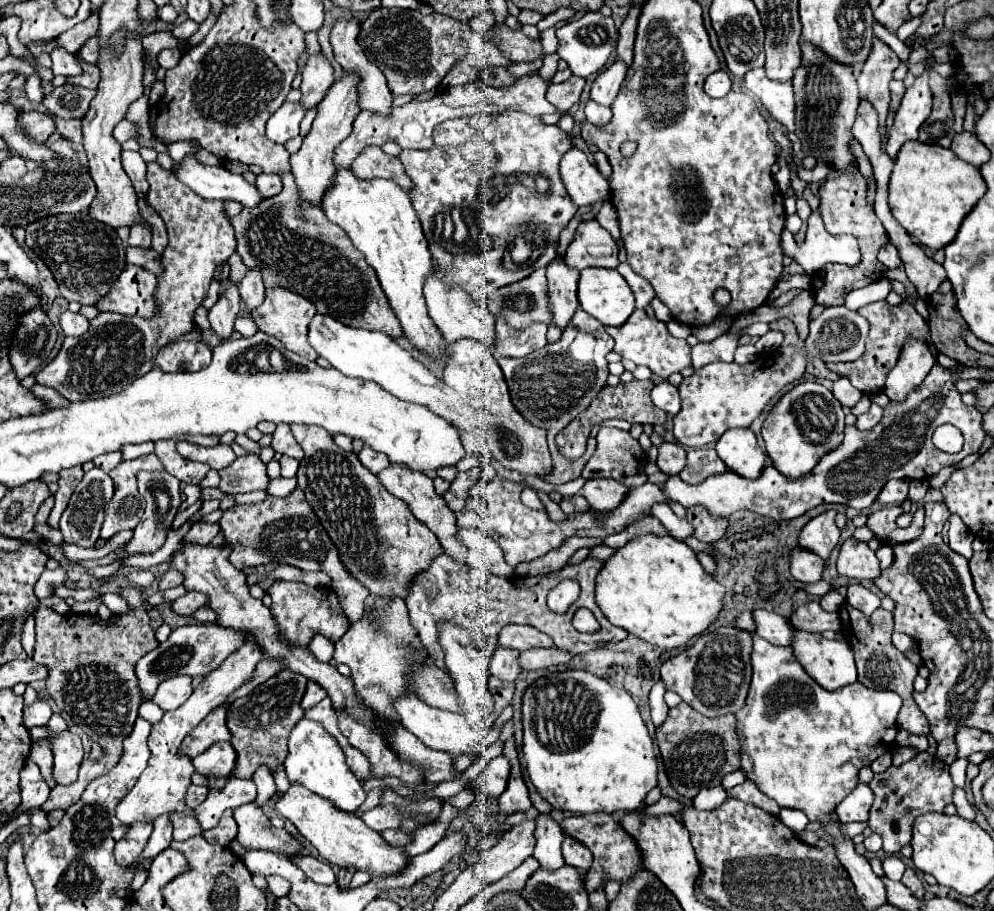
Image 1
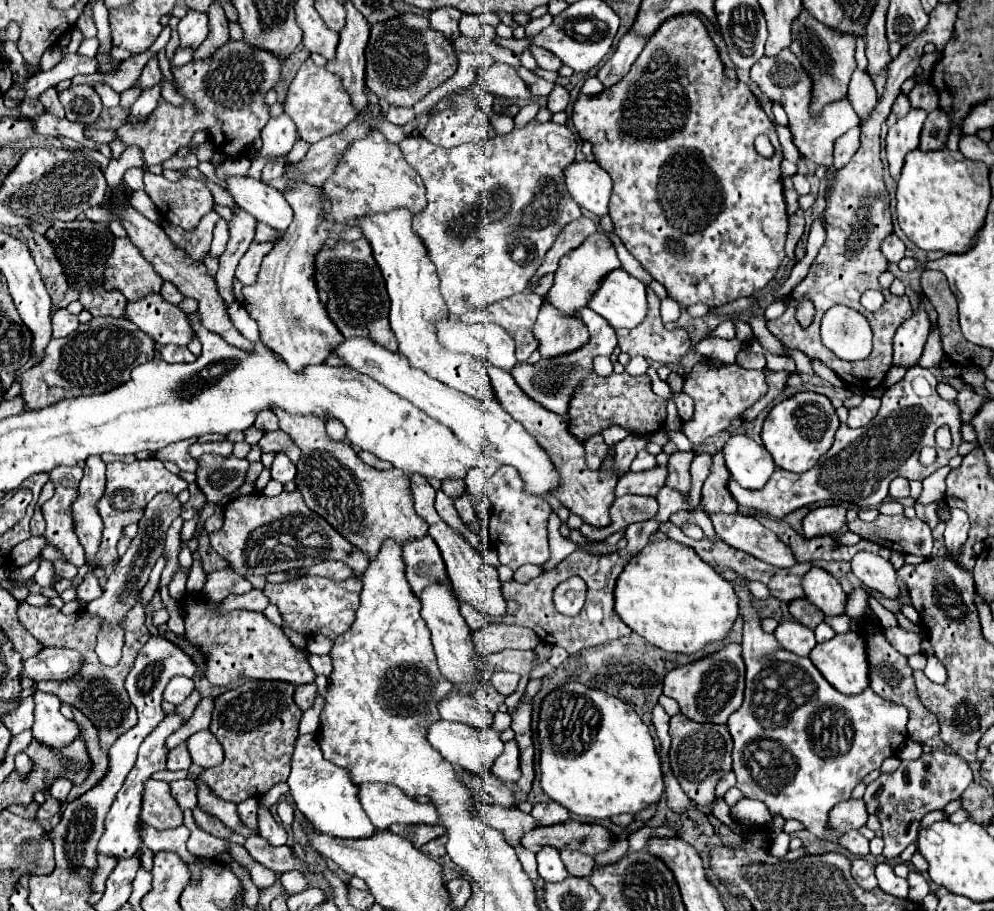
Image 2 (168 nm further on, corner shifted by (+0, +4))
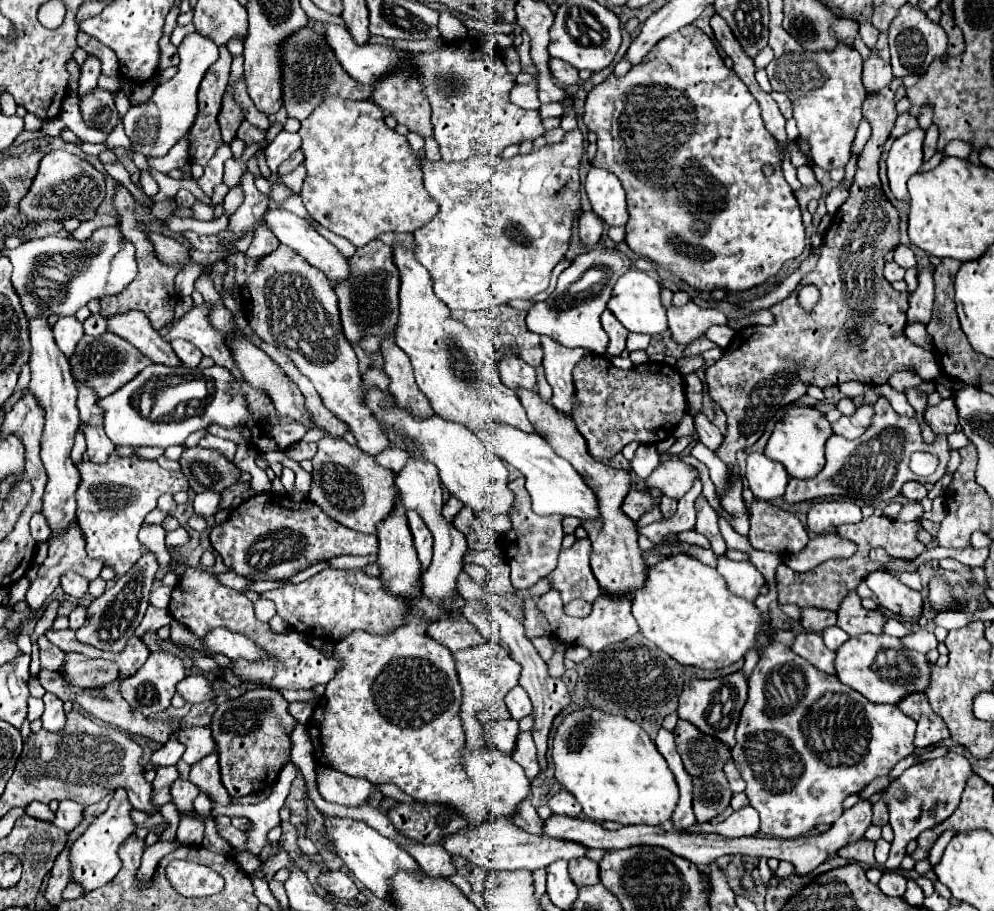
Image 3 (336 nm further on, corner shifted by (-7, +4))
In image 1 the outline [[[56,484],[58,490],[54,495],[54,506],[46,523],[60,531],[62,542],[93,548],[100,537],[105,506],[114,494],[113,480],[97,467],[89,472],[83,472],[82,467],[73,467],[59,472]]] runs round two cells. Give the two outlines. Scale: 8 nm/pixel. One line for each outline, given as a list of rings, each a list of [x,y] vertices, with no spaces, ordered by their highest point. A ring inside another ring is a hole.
[[[82,467],[67,468],[64,471],[58,473],[57,479],[57,493],[54,495],[54,506],[47,519],[47,524],[51,528],[60,528],[60,518],[63,511],[66,510],[71,496],[75,491],[75,487],[79,485],[84,476]]]
[[[93,467],[89,472],[84,472],[81,482],[75,487],[70,502],[60,518],[58,531],[62,534],[62,542],[83,546],[83,548],[93,548],[100,537],[105,506],[113,494],[114,482],[108,473],[97,467]]]

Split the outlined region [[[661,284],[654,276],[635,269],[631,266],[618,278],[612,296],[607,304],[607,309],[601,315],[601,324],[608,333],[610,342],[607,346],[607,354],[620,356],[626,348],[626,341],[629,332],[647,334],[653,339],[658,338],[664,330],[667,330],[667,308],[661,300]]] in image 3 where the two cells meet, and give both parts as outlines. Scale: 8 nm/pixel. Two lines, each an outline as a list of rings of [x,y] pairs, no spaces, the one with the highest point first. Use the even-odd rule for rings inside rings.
[[[631,266],[618,278],[612,296],[607,304],[607,309],[614,313],[614,317],[626,327],[629,332],[647,334],[653,339],[658,338],[664,330],[667,330],[667,308],[661,300],[661,284],[654,276],[635,269]]]
[[[609,309],[604,310],[604,313],[602,313],[601,324],[610,338],[607,346],[607,354],[610,356],[620,356],[621,352],[626,348],[626,338],[629,331],[614,317],[614,313]]]

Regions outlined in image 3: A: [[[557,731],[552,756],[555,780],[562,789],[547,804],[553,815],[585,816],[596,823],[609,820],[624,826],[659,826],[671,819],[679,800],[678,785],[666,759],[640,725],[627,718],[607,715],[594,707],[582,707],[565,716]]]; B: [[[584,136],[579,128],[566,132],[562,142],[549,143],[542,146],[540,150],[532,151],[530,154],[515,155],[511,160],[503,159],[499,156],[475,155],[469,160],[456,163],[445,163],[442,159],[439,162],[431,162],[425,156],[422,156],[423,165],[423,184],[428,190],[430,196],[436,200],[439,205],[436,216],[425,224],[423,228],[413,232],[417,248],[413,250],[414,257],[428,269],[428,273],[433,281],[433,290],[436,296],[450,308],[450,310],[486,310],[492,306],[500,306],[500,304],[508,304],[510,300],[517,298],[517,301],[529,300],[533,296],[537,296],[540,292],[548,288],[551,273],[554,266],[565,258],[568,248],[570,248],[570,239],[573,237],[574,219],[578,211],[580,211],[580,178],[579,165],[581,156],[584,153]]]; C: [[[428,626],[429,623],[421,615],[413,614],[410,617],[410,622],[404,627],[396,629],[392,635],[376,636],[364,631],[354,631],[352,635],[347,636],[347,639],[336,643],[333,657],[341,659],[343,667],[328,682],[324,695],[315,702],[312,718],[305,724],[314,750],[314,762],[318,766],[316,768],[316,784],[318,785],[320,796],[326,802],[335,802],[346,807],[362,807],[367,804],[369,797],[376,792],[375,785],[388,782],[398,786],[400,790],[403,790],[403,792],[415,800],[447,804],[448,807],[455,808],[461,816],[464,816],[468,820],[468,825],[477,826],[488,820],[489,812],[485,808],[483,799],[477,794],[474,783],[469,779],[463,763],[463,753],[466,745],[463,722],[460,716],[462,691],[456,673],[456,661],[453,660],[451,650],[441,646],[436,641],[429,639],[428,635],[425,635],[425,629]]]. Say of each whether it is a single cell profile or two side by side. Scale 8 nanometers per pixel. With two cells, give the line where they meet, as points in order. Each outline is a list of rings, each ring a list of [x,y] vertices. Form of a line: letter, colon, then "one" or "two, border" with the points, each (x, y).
A: two, border (562, 789), (564, 788), (576, 800), (581, 808), (582, 815)
B: one
C: two, border (318, 766), (333, 767), (347, 775), (367, 779), (375, 784)

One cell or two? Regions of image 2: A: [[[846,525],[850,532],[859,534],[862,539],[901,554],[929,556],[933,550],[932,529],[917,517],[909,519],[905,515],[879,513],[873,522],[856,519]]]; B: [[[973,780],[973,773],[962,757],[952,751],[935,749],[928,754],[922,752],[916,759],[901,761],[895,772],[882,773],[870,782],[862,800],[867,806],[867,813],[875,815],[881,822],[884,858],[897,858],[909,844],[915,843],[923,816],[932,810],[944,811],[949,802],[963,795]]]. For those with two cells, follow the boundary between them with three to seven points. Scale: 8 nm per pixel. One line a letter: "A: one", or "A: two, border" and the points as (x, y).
A: one
B: one

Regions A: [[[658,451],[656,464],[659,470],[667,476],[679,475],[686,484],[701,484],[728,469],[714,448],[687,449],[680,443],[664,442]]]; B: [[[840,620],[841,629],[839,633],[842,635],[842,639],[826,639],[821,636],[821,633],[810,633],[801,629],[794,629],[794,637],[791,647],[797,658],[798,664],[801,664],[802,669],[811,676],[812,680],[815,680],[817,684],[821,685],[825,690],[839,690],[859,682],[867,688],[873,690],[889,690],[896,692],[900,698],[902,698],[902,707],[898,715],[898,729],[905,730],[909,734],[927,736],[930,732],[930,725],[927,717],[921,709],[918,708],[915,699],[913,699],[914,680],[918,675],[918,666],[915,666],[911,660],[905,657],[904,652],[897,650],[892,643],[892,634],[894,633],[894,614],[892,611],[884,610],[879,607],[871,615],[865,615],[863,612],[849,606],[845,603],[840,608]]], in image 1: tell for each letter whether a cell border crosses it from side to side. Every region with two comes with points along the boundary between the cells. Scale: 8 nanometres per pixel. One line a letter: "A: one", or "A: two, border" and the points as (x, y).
A: two, border (687, 449), (685, 451), (685, 465), (678, 474)
B: two, border (842, 639), (848, 643), (852, 650), (858, 680)

